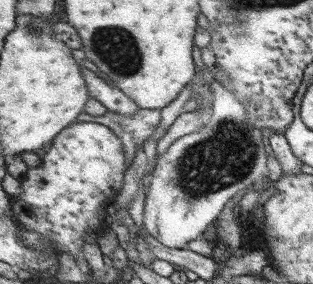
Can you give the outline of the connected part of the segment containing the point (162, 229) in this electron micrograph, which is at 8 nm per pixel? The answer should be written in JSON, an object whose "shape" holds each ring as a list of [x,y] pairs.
{"shape":[[[217,81],[211,83],[211,92],[214,100],[210,107],[211,115],[206,125],[199,132],[182,137],[165,153],[158,157],[154,180],[150,191],[147,193],[145,204],[144,225],[147,231],[163,245],[172,248],[187,248],[193,239],[200,239],[207,227],[217,219],[223,211],[225,203],[247,185],[256,185],[261,182],[267,172],[267,145],[263,141],[261,128],[255,127],[250,122],[250,113],[238,101],[233,92],[227,91]]]}

